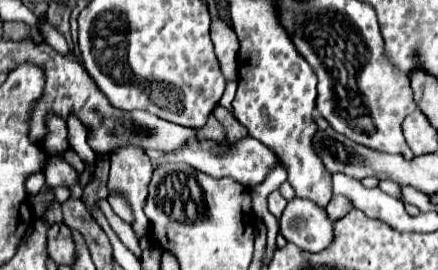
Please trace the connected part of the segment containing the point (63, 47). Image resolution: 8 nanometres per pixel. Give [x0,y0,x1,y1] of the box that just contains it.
[40,23,72,55]

